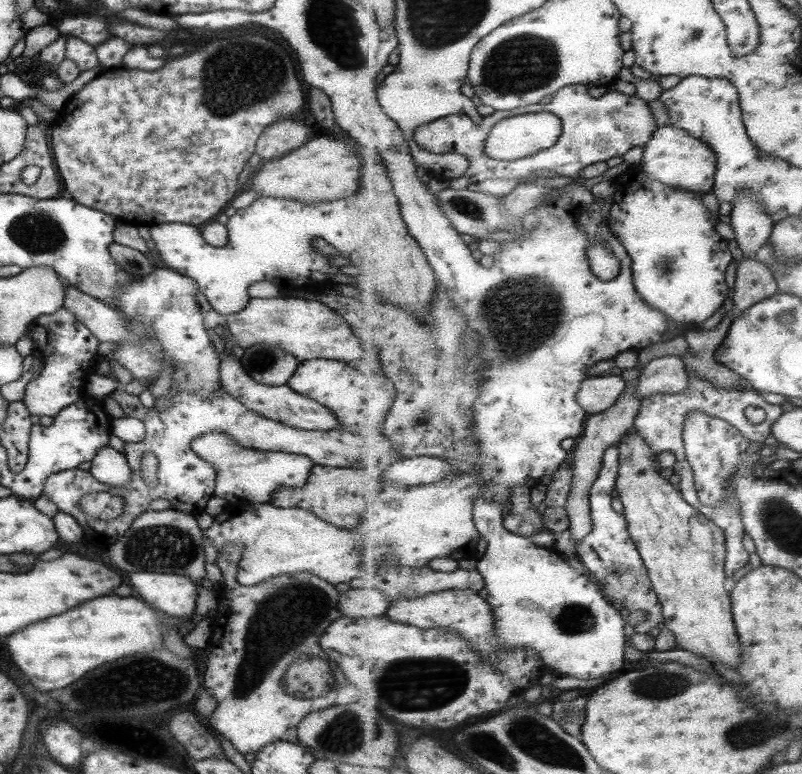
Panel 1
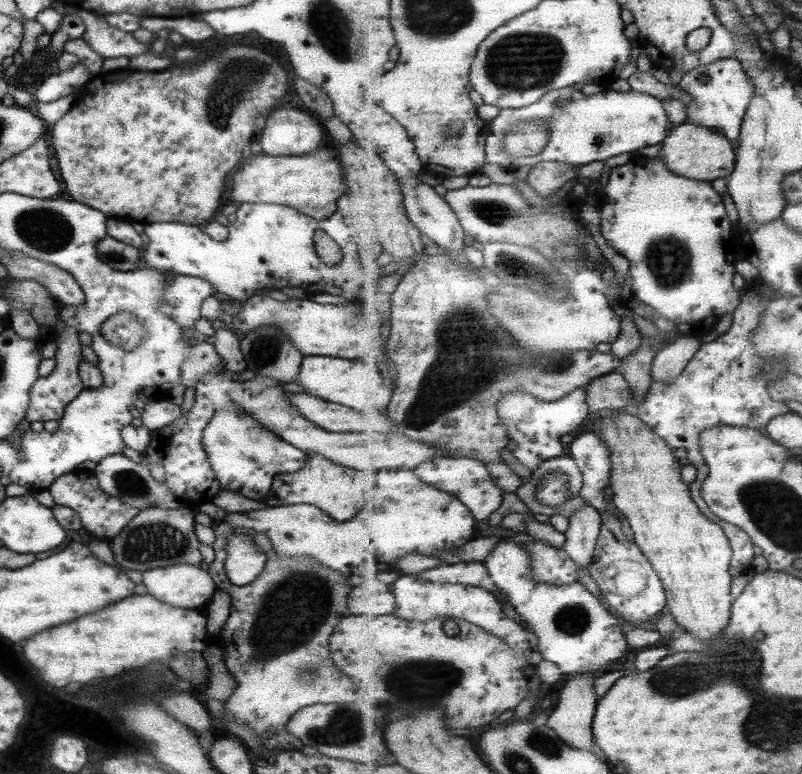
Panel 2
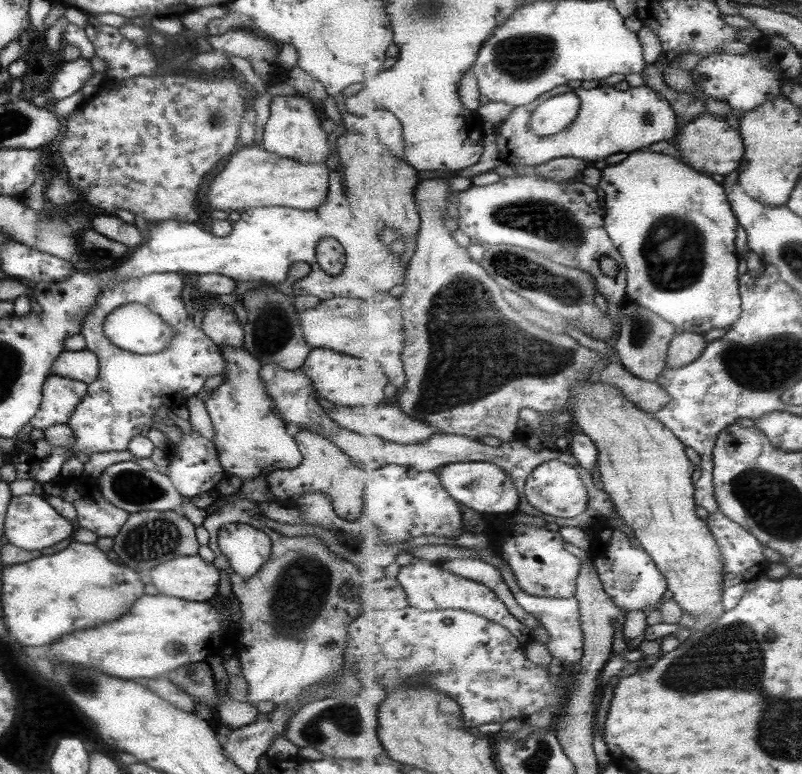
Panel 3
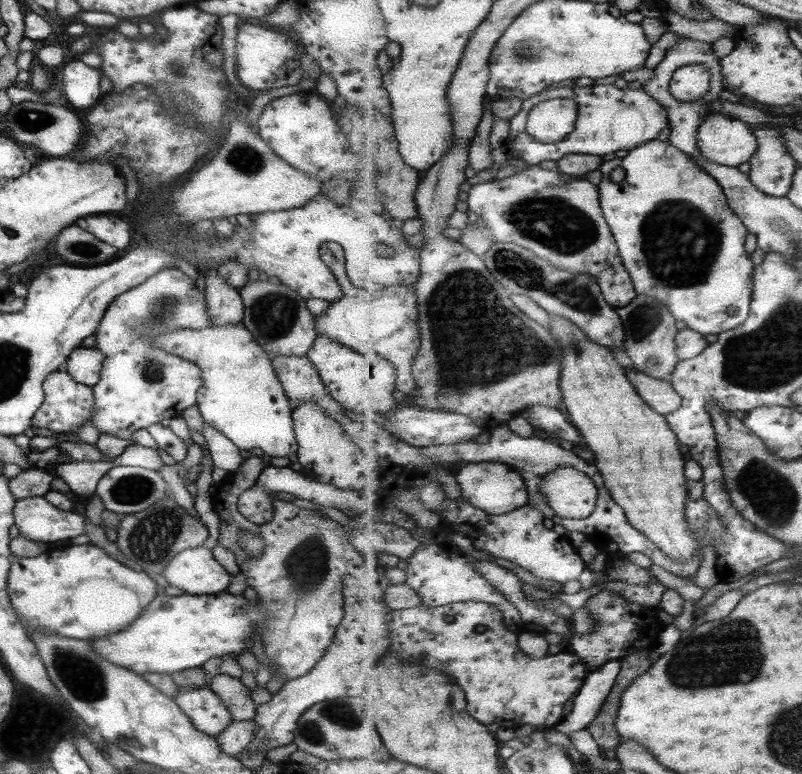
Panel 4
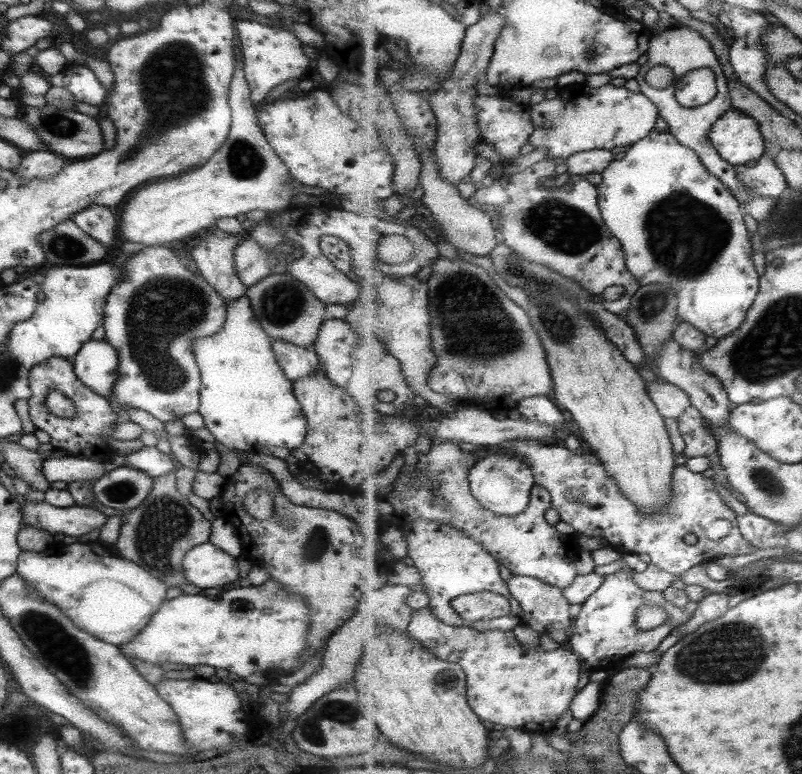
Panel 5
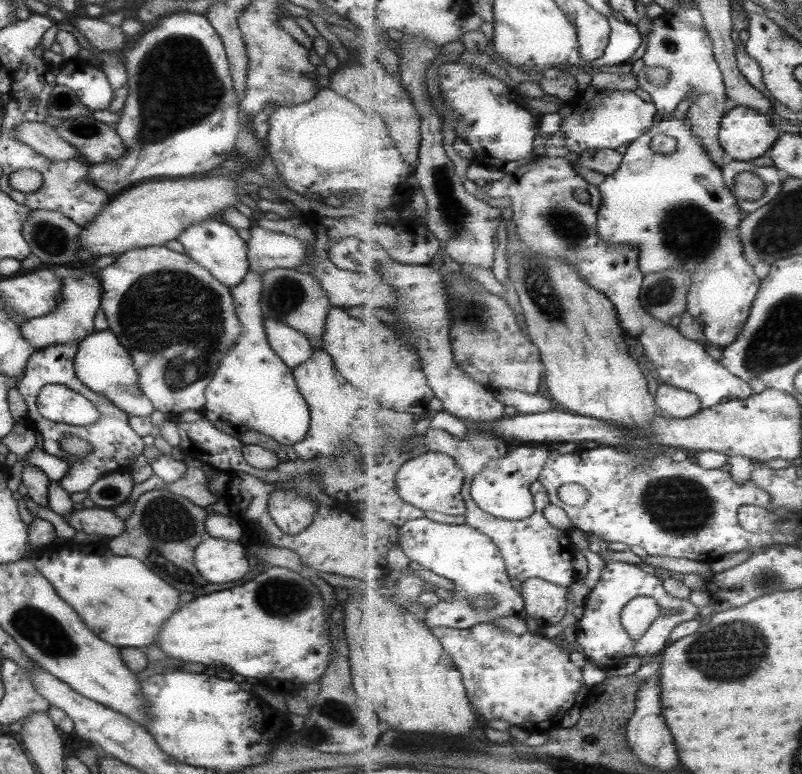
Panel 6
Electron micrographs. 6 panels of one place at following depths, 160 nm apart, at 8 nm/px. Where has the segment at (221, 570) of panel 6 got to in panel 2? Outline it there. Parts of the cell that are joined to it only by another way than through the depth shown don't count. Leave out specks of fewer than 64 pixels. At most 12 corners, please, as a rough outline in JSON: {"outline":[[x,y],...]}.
{"outline":[[192,564],[143,572],[159,602],[203,609],[216,589]]}

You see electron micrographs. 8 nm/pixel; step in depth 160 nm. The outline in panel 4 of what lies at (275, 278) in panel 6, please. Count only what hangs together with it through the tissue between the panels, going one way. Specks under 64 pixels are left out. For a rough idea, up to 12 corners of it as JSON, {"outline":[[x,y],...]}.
{"outline":[[284,284],[238,289],[243,326],[272,356],[305,356],[316,338],[305,299]]}

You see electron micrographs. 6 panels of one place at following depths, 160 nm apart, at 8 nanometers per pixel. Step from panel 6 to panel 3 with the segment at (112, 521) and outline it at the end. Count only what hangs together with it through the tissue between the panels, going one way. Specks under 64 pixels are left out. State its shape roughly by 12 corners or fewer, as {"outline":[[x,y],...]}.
{"outline":[[42,495],[11,497],[9,544],[41,550],[71,536],[71,521]]}

